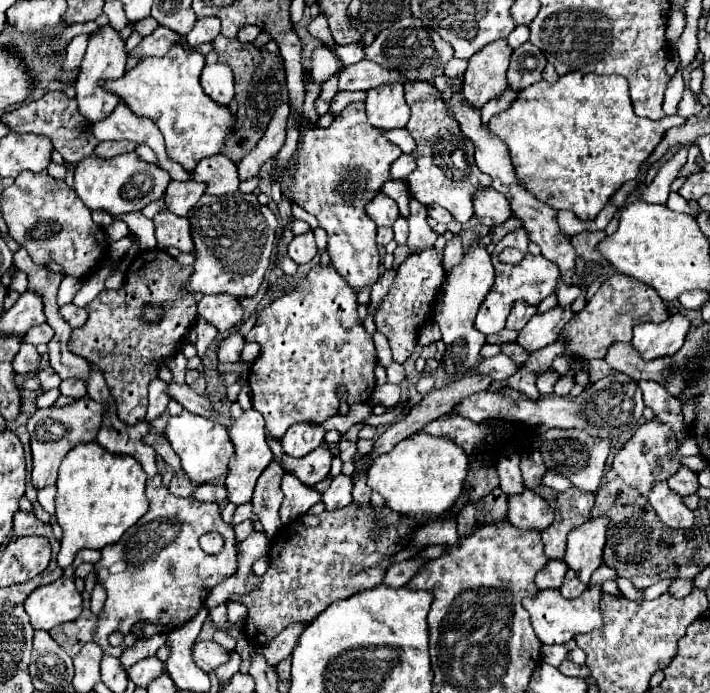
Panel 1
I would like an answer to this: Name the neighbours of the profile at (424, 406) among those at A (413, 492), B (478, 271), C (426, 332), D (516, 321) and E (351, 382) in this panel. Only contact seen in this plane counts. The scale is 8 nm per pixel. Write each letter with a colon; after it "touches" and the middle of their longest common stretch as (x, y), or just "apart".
A: touches (393, 447)
B: touches (460, 376)
C: apart
D: apart
E: apart

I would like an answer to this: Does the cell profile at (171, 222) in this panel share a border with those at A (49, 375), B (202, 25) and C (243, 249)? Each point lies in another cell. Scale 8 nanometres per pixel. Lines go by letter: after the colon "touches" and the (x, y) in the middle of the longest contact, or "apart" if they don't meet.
A: apart
B: apart
C: touches (190, 233)

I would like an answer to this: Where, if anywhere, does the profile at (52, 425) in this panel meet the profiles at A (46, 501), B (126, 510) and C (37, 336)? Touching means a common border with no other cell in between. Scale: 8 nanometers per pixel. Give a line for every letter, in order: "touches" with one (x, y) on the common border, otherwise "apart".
A: touches (45, 487)
B: touches (66, 454)
C: apart

